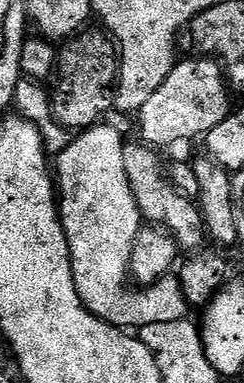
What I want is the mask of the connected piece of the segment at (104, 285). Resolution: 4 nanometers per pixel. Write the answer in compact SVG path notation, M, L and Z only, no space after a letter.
M98 123L80 132L55 159L57 197L63 229L70 247L74 285L81 296L82 305L92 315L117 326L124 331L139 331L147 325L147 317L159 317L165 301L180 300L182 285L177 275L168 275L150 286L140 288L139 293L127 293L125 281L129 279L132 249L136 237L143 228L143 216L137 207L136 197L125 174L125 138L120 131L106 123Z

